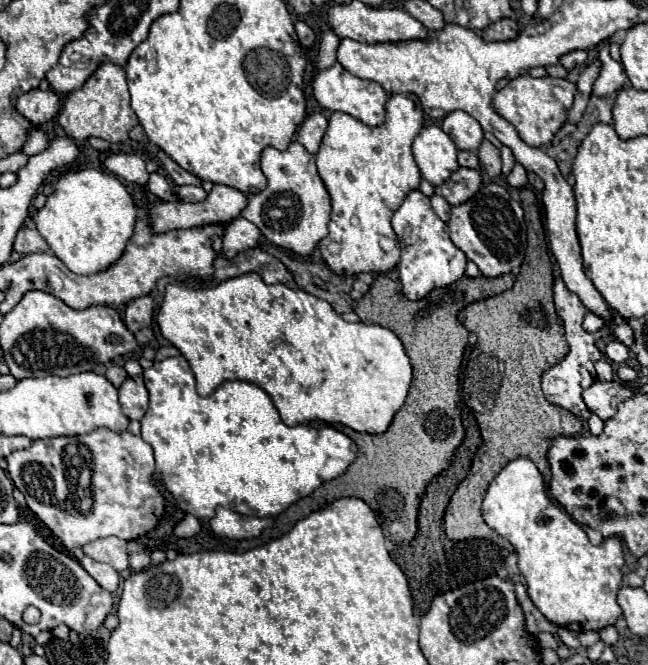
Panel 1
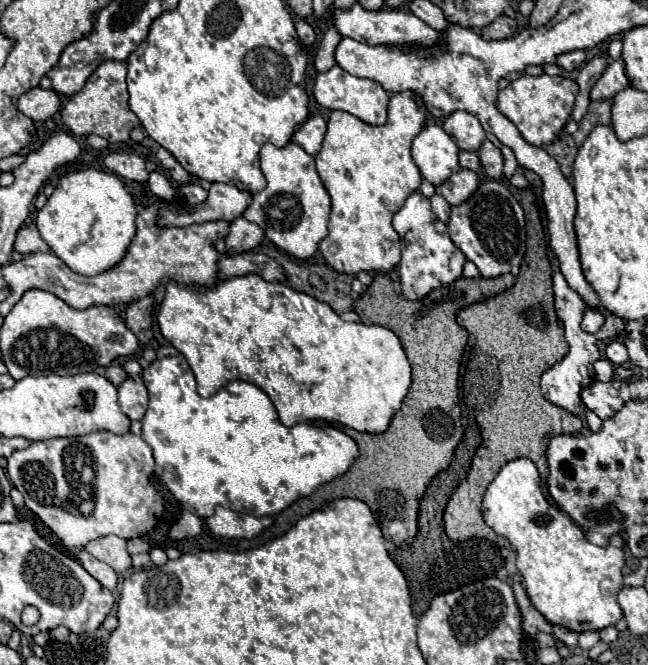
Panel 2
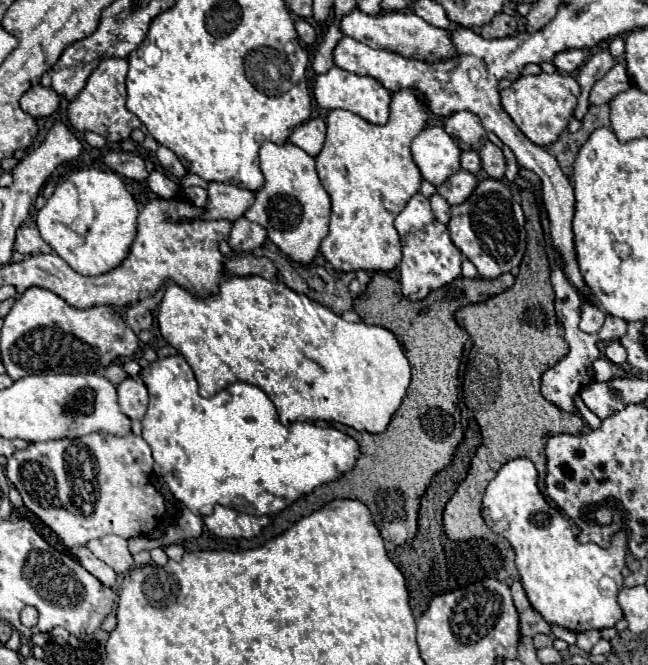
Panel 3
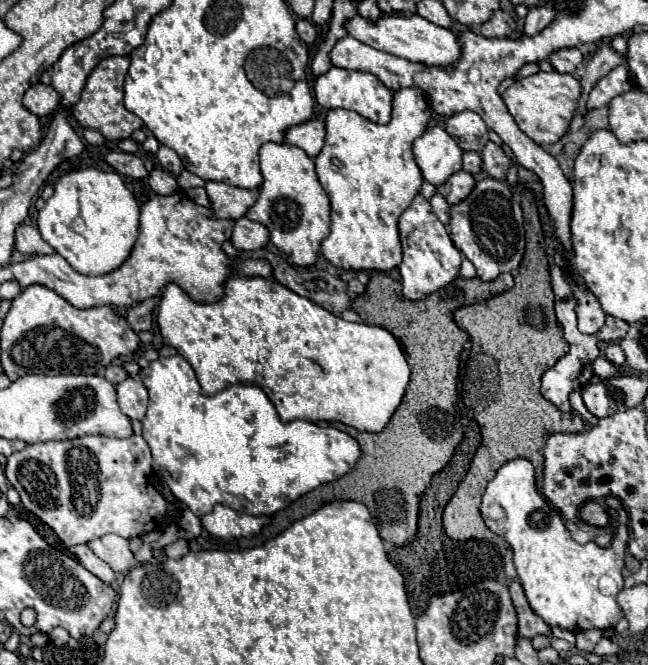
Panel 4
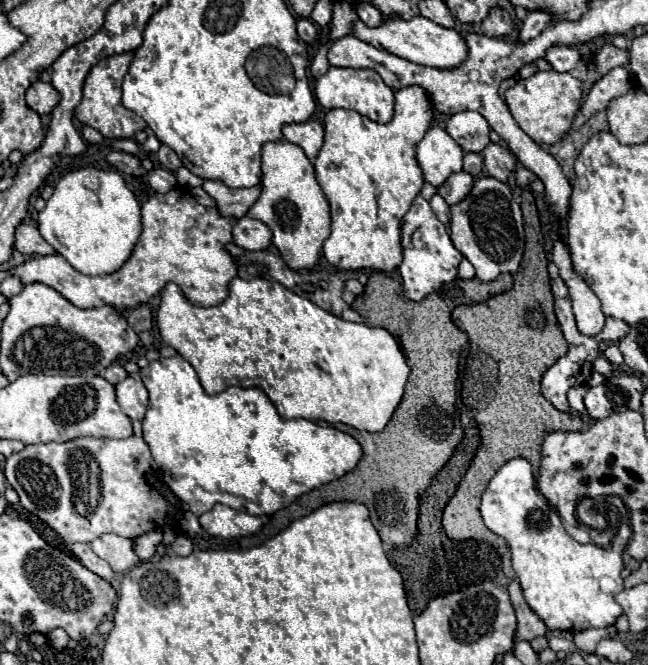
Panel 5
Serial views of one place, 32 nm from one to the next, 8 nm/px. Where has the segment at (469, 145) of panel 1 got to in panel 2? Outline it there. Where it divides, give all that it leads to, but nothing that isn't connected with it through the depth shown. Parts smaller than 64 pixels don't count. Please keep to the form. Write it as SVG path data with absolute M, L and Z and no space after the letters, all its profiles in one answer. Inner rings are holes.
M454 112L450 114L446 120L444 120L444 132L450 134L456 142L456 146L460 150L472 150L476 152L484 138L486 138L486 132L484 128L480 126L478 118L472 116L470 112Z

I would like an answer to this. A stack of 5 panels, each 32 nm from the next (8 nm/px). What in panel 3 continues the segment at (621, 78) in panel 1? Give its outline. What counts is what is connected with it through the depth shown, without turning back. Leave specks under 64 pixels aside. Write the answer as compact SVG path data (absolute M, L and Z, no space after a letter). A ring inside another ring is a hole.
M616 64L604 78L600 78L594 84L588 102L590 104L608 104L616 94L620 94L628 88L630 88L630 80L626 74L626 66Z

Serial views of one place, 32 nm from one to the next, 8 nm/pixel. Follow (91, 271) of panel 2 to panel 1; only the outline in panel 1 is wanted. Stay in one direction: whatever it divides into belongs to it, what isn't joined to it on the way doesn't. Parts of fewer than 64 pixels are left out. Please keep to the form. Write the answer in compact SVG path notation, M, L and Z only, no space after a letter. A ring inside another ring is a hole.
M86 168L68 172L56 182L52 196L48 196L44 208L38 210L34 222L50 250L74 274L90 276L110 268L124 254L134 234L136 208L132 196L114 174Z

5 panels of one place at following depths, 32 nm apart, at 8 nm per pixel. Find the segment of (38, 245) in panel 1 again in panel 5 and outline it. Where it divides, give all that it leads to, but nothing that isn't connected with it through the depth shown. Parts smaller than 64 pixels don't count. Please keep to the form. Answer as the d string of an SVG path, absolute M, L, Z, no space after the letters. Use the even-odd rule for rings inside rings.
M24 222L16 228L14 246L22 254L54 254L54 248L40 236L38 228Z

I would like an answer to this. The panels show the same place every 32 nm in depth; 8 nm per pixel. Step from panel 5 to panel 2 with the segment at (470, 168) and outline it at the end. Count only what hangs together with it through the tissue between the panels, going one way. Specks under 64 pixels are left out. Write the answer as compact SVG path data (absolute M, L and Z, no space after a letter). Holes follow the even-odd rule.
M460 152L460 166L472 172L480 172L480 160L476 152Z

